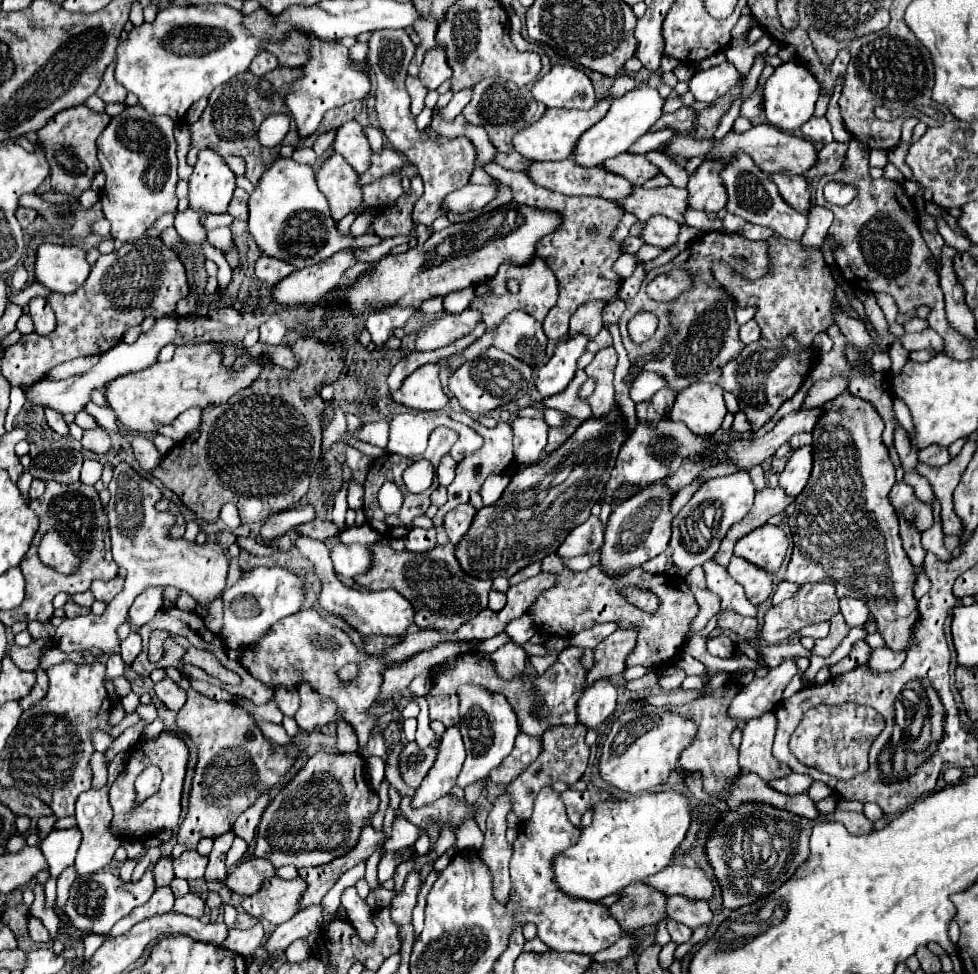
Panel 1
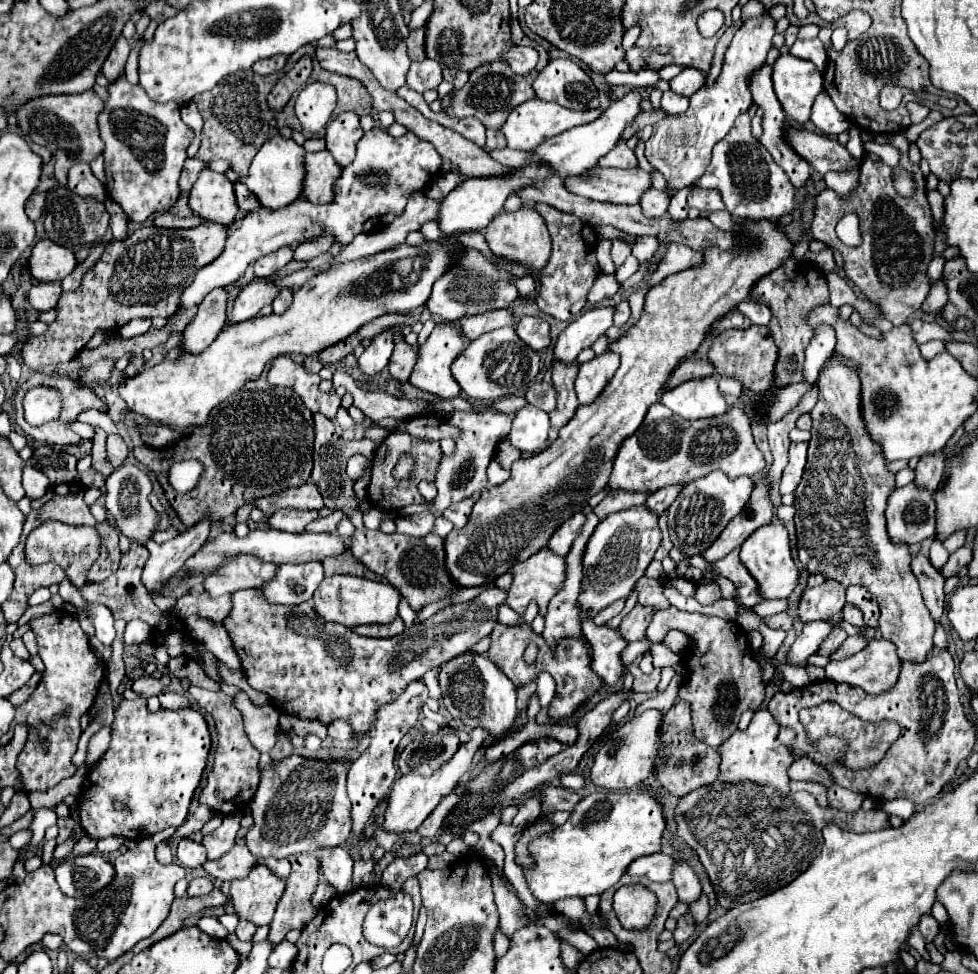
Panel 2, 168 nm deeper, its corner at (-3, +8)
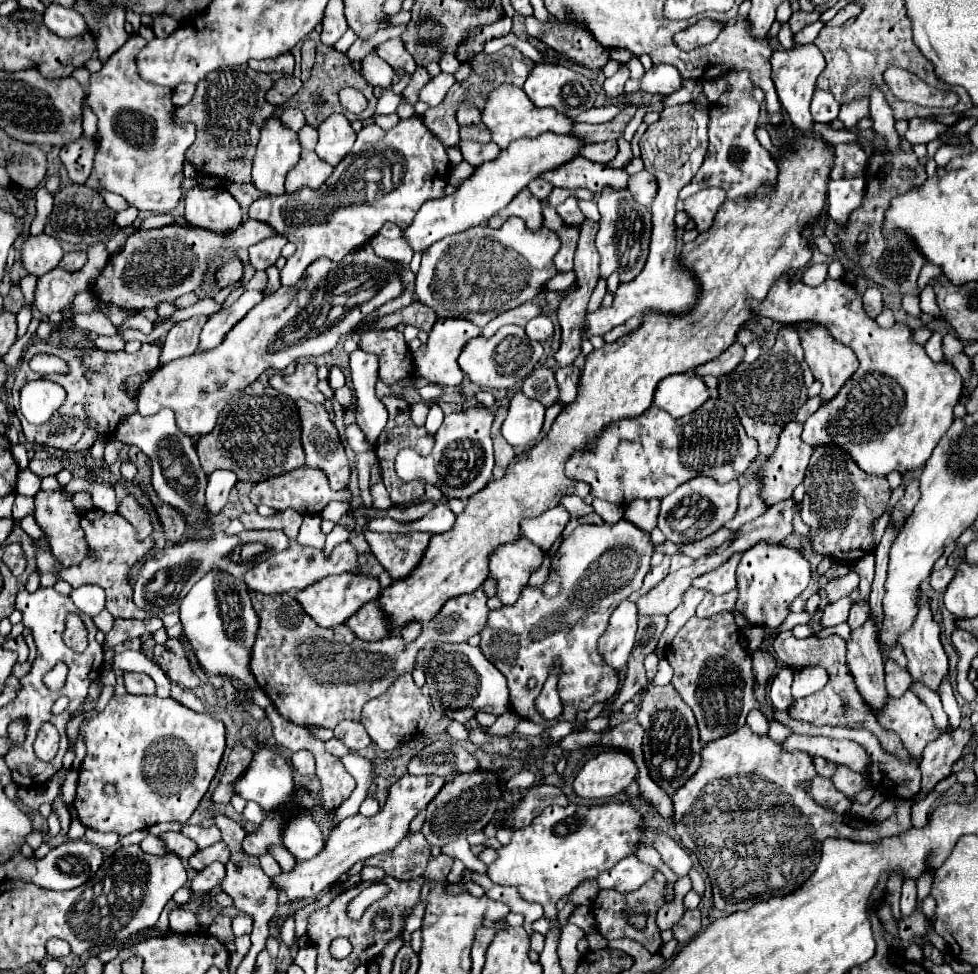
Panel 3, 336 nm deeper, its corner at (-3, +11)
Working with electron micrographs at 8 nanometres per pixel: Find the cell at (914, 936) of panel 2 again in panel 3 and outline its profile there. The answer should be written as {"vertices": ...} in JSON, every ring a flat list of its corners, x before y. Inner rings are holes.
{"vertices":[[906,881,902,885,902,899,900,899,900,909,902,915,908,917,916,911,916,883,914,881]]}

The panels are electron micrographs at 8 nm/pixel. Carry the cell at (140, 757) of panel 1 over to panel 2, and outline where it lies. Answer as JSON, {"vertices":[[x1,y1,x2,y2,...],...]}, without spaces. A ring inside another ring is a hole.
{"vertices":[[144,698,122,700,116,708,116,718,112,722,112,740,108,750,100,756,94,770,82,784,82,798,78,800,78,816,82,830,94,838,120,836,124,840,142,840,168,826,182,826,192,802,192,796,200,784,202,772,208,762,210,752,210,732,204,714,198,710,164,710,150,712],[112,800,120,800,124,810,112,808]]}

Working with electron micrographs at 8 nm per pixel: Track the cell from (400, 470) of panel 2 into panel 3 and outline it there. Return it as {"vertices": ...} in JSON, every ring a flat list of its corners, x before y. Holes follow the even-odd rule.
{"vertices":[[480,405,448,415,436,433,436,445,428,457,422,457,412,449,402,449,396,455,396,475,406,483,416,479,430,483,438,487,448,499,472,497,492,479,494,469,494,449,490,437,492,423,494,413]]}

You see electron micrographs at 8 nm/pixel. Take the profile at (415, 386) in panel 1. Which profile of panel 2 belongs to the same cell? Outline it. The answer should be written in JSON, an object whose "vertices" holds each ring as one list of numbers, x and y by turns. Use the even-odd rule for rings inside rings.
{"vertices":[[442,322,442,324,436,324,436,328,432,330,432,334,428,336,426,344,418,350,418,362,414,364,414,370,412,370,412,376,410,376,410,382,414,386,418,386,420,390,426,390,430,394,436,394,440,398,456,398,458,392,460,392,460,386,458,382,454,380,454,376,450,374,450,364,456,360,456,356,462,352,462,346,464,346,464,340,462,340,462,334,448,322]]}

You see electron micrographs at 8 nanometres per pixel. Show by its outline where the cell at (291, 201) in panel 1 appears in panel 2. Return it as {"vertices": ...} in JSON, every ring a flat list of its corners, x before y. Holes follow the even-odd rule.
{"vertices":[[274,134,268,138,250,164,250,174,242,180,266,208,284,208,302,196,302,180,304,180,304,148,298,146,292,138,284,138]]}

